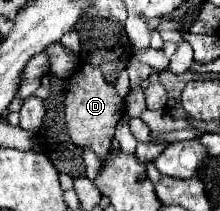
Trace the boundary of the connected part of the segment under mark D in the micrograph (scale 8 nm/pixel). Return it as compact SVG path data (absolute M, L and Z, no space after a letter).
M92 64L78 66L76 74L70 78L70 92L66 96L66 128L74 144L80 148L90 148L98 158L104 158L110 152L116 122L124 112L124 98L120 98L116 94L116 88L104 80L100 68Z

